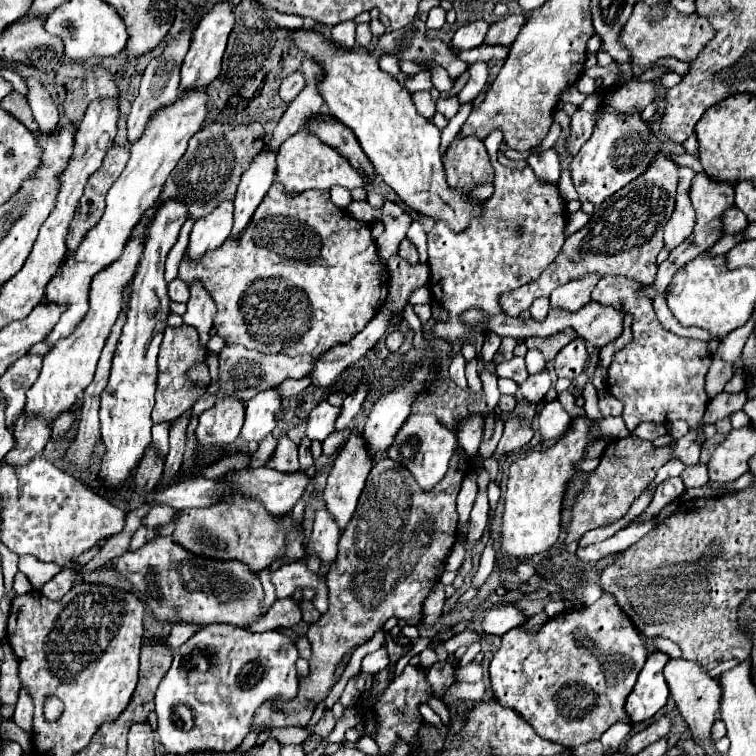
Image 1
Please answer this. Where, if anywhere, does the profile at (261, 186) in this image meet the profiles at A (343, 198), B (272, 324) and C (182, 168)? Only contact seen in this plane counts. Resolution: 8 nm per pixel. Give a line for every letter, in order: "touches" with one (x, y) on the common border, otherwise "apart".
A: apart
B: touches (252, 216)
C: touches (245, 171)

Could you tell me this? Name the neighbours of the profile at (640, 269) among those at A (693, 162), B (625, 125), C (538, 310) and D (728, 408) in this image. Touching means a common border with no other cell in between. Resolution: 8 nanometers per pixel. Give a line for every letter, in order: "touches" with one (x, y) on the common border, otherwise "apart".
A: touches (670, 159)
B: touches (630, 180)
C: touches (535, 299)
D: apart

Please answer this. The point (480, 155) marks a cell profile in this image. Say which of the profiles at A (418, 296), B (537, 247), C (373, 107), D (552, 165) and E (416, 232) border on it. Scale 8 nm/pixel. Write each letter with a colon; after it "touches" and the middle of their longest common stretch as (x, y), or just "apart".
A: apart
B: touches (489, 160)
C: touches (446, 180)
D: apart
E: apart

